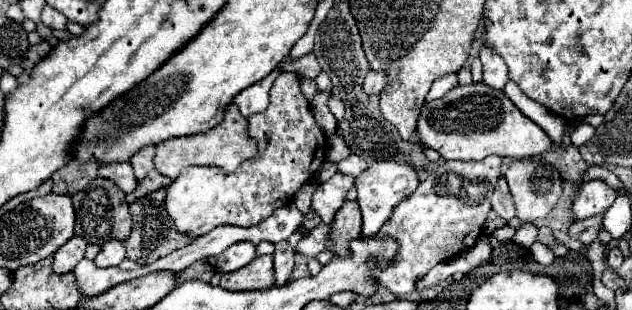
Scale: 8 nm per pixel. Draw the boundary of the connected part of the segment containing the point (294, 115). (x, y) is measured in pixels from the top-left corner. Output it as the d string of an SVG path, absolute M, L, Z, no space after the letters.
M280 73L270 89L268 109L248 117L248 137L258 143L258 153L234 173L214 167L188 167L166 189L166 209L178 231L200 237L220 225L254 227L278 207L290 203L296 191L326 161L326 135L320 131L308 99L300 91L296 73Z

